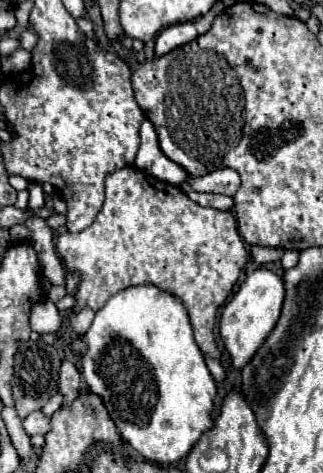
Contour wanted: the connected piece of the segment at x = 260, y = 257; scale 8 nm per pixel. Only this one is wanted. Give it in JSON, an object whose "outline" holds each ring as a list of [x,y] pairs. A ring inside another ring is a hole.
{"outline":[[[258,245],[250,247],[251,260],[259,265],[280,261],[283,253],[284,250],[279,248],[259,247]]]}

